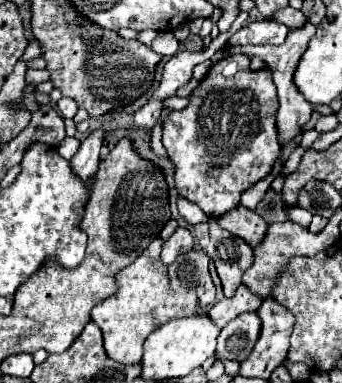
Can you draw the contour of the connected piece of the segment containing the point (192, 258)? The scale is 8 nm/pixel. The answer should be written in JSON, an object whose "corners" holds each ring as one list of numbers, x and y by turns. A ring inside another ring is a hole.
{"corners":[[155,238,133,264,117,274,119,292,97,304,91,312,91,320,103,330,107,356,119,364,141,362,143,342,163,322,191,314,207,314,207,306,215,304,215,284,207,268,209,256,203,252,185,254,167,266,159,258,161,246,161,238]]}

